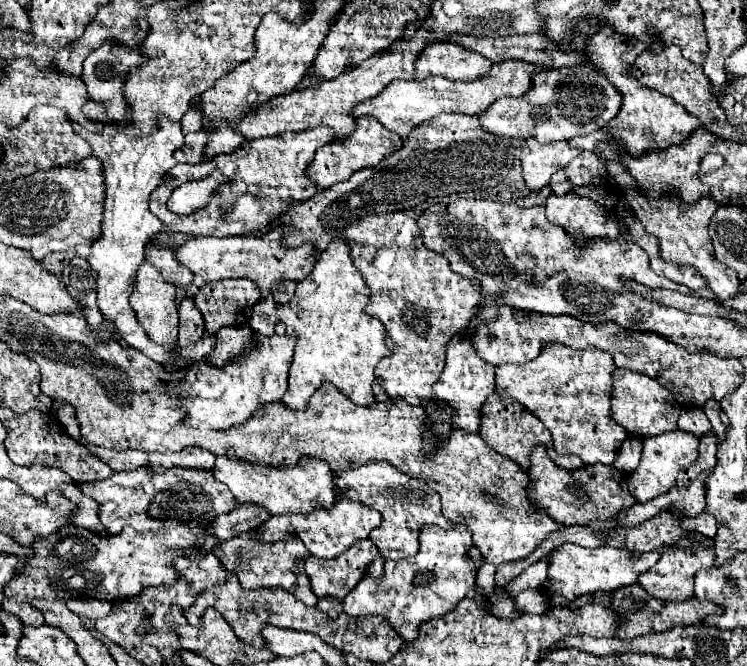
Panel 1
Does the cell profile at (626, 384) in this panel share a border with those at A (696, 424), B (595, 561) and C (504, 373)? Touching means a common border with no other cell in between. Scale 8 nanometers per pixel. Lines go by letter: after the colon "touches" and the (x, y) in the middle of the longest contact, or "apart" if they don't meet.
A: touches (678, 418)
B: apart
C: touches (609, 406)

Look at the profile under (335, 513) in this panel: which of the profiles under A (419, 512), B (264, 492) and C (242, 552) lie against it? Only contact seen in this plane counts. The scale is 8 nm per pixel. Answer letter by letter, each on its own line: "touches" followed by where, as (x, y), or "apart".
A: touches (363, 504)
B: touches (312, 510)
C: touches (283, 539)

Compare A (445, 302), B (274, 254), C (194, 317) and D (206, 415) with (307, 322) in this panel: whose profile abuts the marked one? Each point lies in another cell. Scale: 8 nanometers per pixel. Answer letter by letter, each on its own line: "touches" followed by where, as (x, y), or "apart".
A: touches (366, 306)
B: touches (311, 269)
C: apart
D: touches (290, 364)

